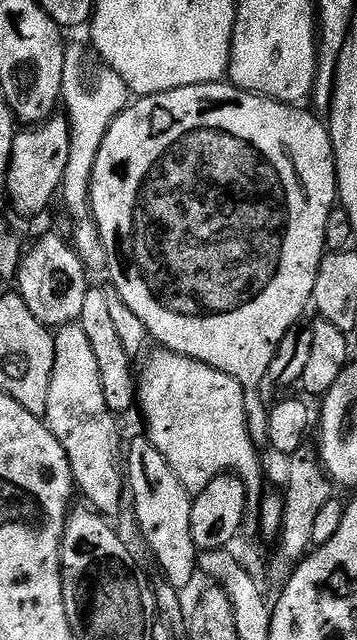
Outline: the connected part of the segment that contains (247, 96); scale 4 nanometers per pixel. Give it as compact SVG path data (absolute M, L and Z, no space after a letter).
M225 81L179 87L159 95L138 97L111 123L95 158L93 182L90 183L90 207L95 223L98 224L99 235L102 236L102 245L106 248L108 280L119 291L119 295L123 295L123 303L127 303L127 307L131 307L131 311L143 319L143 327L147 327L150 338L160 348L170 349L181 357L190 357L212 369L223 371L245 388L247 427L251 439L259 447L269 445L270 406L265 405L264 399L257 397L253 389L266 384L271 359L275 359L275 351L279 351L283 335L287 335L289 328L306 316L305 308L310 308L315 279L327 252L325 232L329 229L329 216L333 213L333 205L335 209L339 201L337 164L328 124L322 118L320 121L316 112L308 113L301 108L305 107L260 97L257 93L248 93Z

